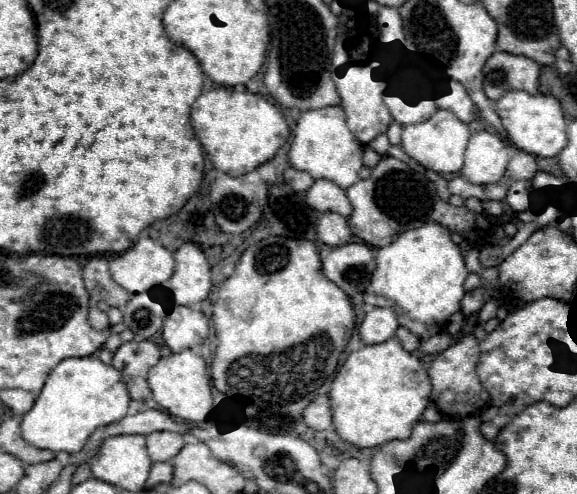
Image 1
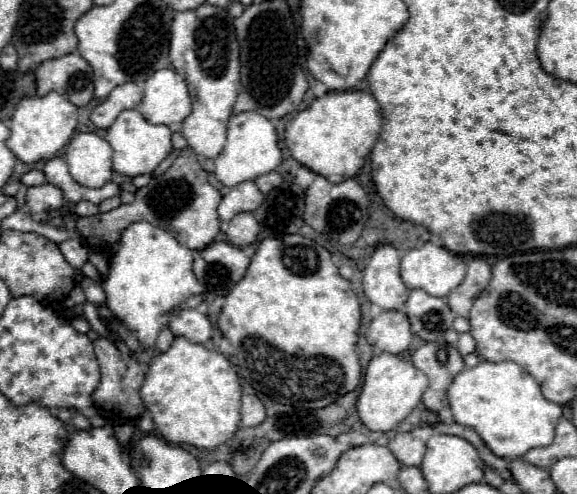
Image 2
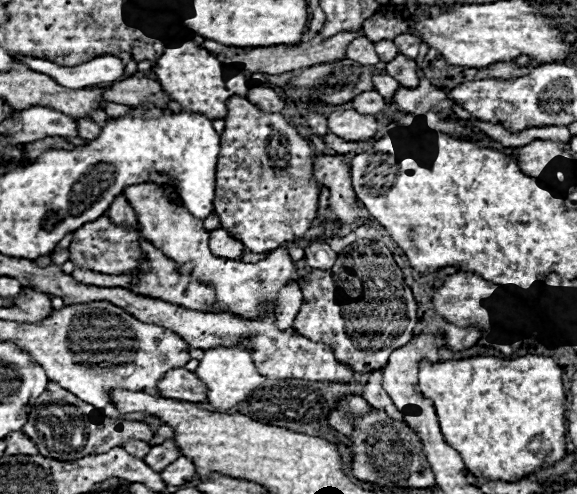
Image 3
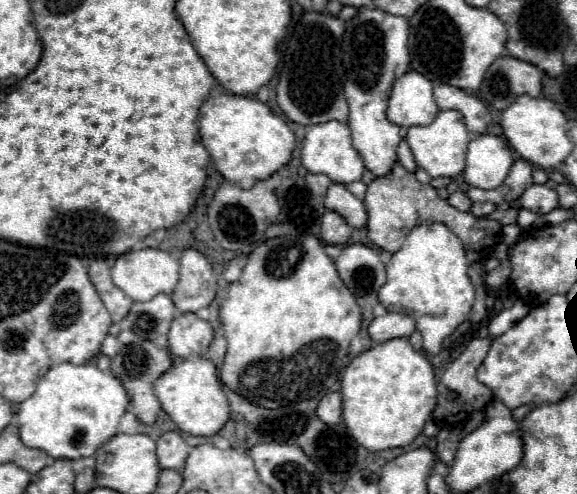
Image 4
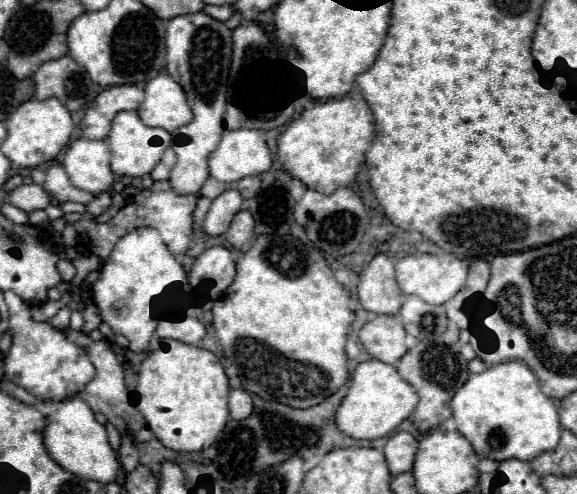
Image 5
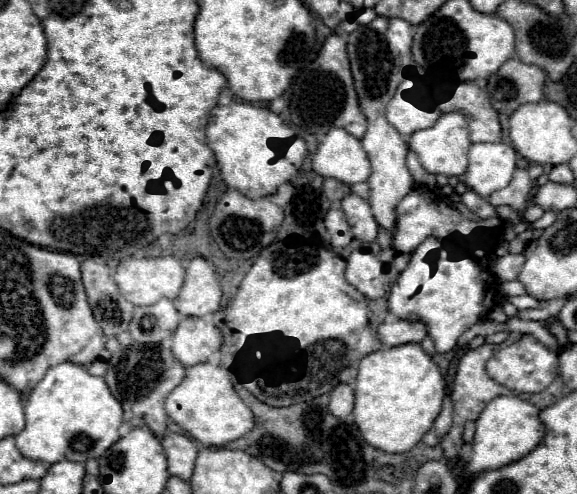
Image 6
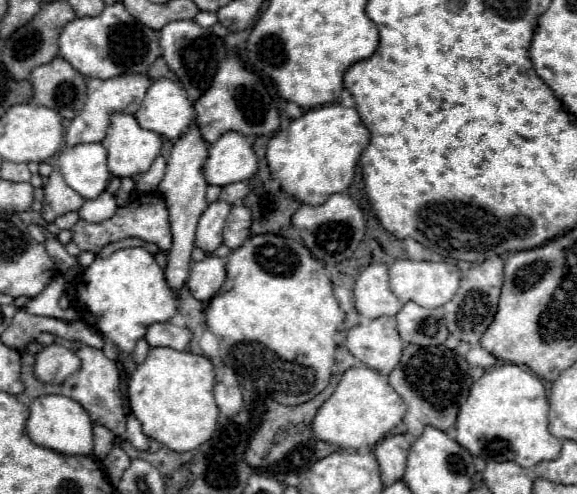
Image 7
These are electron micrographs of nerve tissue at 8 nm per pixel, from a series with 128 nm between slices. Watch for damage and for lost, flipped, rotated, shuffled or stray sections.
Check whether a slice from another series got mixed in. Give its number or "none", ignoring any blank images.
3

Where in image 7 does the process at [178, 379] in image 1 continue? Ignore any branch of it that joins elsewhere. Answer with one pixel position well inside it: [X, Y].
[363, 409]

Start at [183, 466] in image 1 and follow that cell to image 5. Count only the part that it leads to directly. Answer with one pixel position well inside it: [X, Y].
[348, 482]

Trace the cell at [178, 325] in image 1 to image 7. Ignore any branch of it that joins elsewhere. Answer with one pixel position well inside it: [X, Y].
[379, 346]

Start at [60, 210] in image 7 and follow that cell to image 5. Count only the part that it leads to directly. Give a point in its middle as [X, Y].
[58, 184]

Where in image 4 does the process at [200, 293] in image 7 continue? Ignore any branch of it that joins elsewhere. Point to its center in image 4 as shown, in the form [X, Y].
[360, 268]

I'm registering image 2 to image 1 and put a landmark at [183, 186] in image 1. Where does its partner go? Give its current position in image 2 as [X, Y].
[393, 186]

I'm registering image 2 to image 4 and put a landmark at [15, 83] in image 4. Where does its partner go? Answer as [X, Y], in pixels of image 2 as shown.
[561, 83]

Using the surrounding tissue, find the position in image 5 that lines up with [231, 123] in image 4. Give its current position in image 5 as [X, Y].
[345, 123]

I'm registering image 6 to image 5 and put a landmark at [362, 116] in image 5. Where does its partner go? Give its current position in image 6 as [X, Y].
[214, 116]

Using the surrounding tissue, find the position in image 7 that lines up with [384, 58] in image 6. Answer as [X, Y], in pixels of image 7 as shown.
[192, 58]

